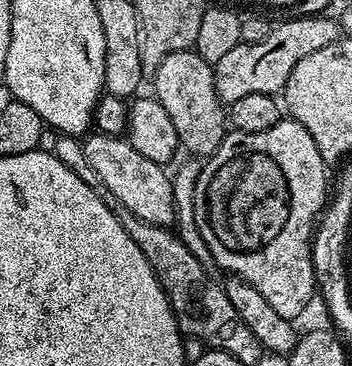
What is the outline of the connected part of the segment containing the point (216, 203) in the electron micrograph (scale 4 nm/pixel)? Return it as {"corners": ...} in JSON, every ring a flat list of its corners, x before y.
{"corners":[[280,118,277,126,269,126,269,130,257,130,256,132,237,132,228,131,223,137,221,146,211,156,206,157,205,163,200,167,197,186,195,187,195,225,205,238,205,246,209,246,212,261,223,268,228,268,228,273,234,274,245,283,252,284,257,288,258,293,281,314,282,318,293,320,305,307,305,302,317,292,315,282,315,268,311,264,311,241,313,233,317,227,317,221,324,211,325,205,329,200,329,180,327,184,328,165,321,158,317,150,317,142,313,142,313,134,301,126,301,122,290,118]]}

